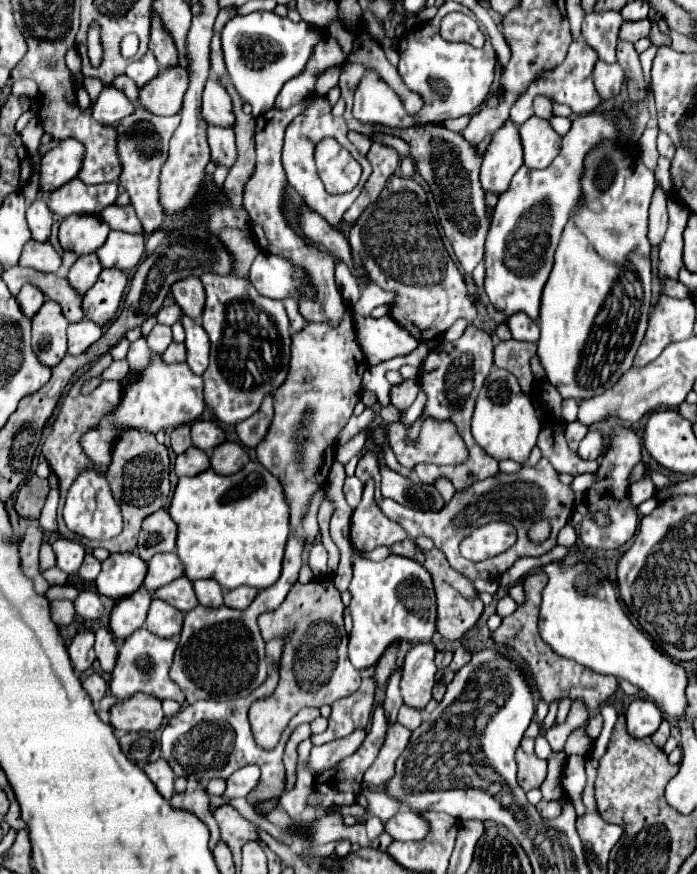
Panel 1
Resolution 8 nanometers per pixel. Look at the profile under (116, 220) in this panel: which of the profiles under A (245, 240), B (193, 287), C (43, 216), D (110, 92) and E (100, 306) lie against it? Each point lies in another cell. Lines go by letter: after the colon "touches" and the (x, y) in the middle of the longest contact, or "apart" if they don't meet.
A: apart
B: apart
C: apart
D: apart
E: apart

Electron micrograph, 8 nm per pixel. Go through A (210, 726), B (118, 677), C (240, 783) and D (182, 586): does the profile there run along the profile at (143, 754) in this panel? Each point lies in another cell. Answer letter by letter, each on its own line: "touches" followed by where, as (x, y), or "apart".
A: touches (160, 748)
B: apart
C: apart
D: apart

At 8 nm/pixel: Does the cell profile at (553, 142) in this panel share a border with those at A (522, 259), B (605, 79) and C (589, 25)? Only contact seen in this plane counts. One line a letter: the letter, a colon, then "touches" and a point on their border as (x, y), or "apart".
A: touches (549, 163)
B: apart
C: apart

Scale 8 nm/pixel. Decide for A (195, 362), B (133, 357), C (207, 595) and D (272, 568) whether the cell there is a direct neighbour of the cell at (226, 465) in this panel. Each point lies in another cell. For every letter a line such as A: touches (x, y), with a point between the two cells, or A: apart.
A: apart
B: apart
C: apart
D: touches (229, 474)

